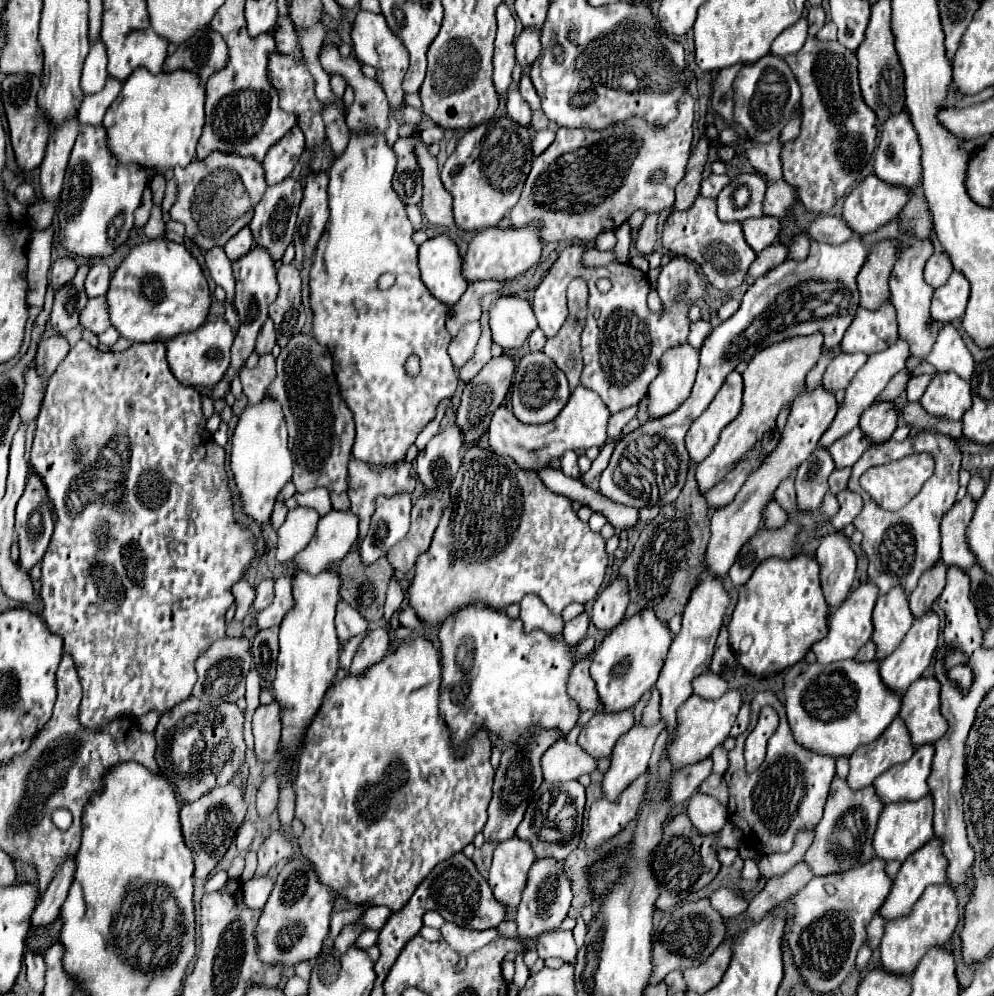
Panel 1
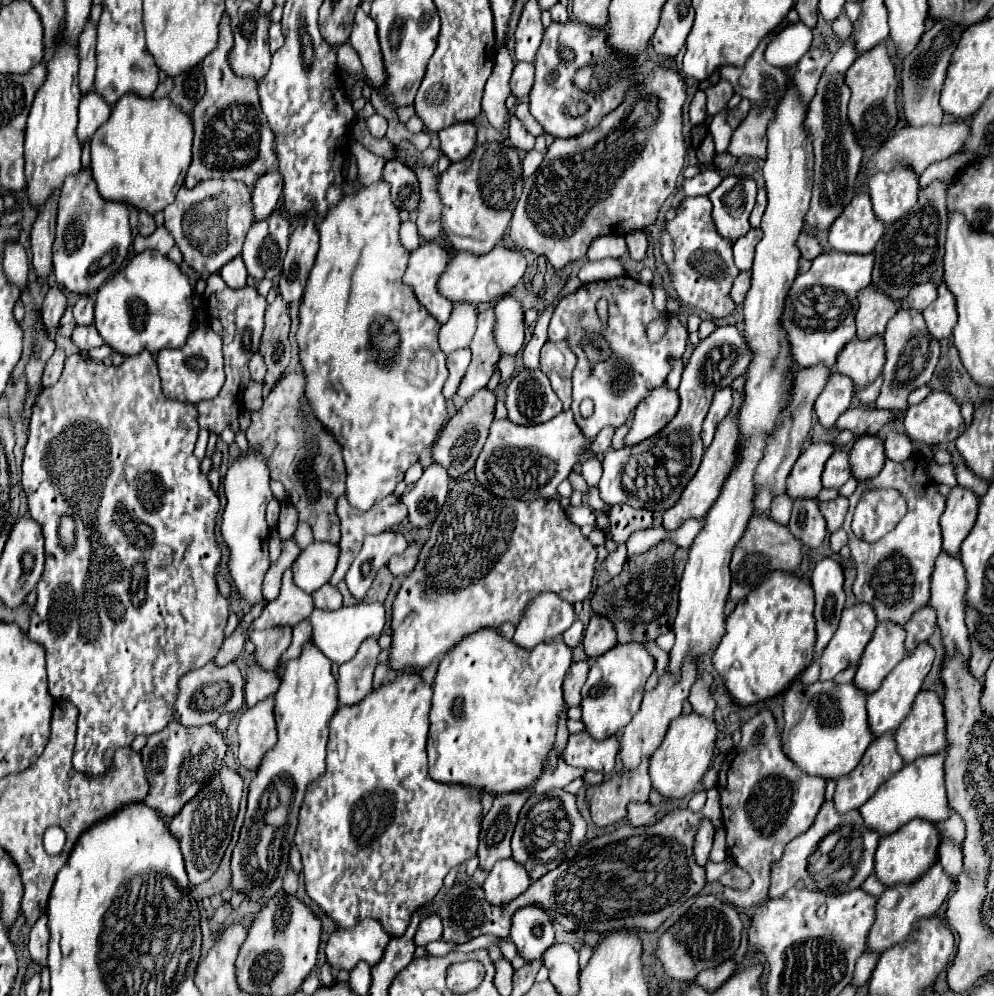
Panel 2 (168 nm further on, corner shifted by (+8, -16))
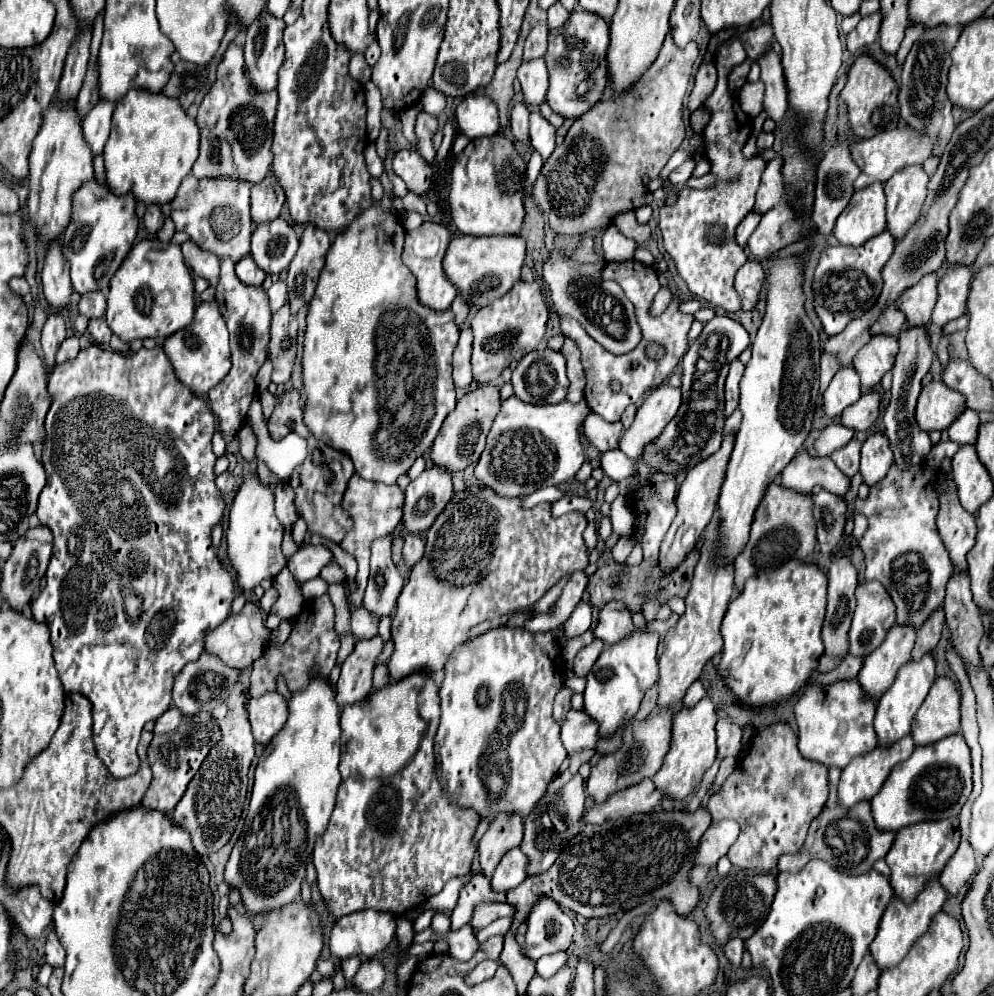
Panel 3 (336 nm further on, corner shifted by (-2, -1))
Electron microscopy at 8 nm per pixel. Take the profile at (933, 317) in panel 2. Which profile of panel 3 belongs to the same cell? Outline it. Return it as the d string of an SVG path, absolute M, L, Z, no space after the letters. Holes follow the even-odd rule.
M951 267L937 285L939 299L933 311L931 323L943 327L945 323L959 319L967 311L967 293L973 271L969 267Z

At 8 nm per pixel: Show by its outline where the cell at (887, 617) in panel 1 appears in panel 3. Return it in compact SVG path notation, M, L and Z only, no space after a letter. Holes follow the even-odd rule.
M895 625L889 631L887 639L881 643L881 647L877 647L869 657L865 657L865 663L857 675L865 699L877 701L889 689L889 685L897 677L899 667L911 659L913 643L915 629Z

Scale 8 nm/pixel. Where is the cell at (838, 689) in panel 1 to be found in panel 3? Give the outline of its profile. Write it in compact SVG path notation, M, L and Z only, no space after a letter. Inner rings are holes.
M857 679L833 683L827 687L807 685L805 693L795 705L801 755L827 767L833 765L845 769L853 757L869 753L877 747L878 738L873 729L876 709L876 701L863 701L863 691Z

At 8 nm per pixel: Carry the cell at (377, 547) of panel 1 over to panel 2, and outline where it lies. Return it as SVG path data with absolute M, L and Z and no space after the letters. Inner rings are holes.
M397 530L365 536L365 544L345 576L349 592L355 598L363 598L367 594L377 570L387 564L389 556L401 554L405 548L407 548L407 540Z

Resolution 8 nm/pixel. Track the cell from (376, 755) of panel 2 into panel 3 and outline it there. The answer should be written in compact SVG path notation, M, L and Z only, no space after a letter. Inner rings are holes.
M413 673L405 679L393 681L383 689L375 689L371 691L363 701L355 703L355 705L347 705L341 709L341 787L337 793L337 805L335 811L331 815L329 827L327 831L317 839L315 843L315 851L313 851L313 863L317 867L317 887L319 893L323 897L323 903L327 907L327 911L333 915L333 919L341 919L345 915L351 915L355 911L363 911L363 909L379 909L379 911L389 911L389 913L397 913L395 917L399 917L405 911L417 909L421 907L427 897L439 893L443 889L443 885L453 879L453 877L463 877L471 871L471 863L477 851L477 845L473 843L473 835L475 829L481 821L481 817L473 811L473 809L463 809L455 803L451 803L443 791L443 787L437 781L435 775L435 755L433 755L433 737L437 733L437 725L439 725L439 689L433 683L433 679L427 673Z

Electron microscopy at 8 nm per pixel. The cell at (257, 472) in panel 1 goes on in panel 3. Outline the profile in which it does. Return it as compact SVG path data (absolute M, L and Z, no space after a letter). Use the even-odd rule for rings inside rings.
M247 475L231 505L227 529L227 557L237 573L237 585L243 591L251 591L263 579L277 577L277 573L287 565L281 553L281 539L283 525L275 517L273 491L263 485L257 475Z

